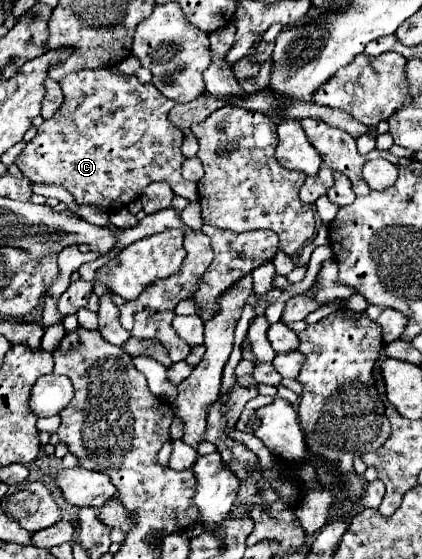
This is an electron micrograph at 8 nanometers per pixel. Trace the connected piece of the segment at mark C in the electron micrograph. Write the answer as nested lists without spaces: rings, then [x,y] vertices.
[[[110,68],[102,70],[82,70],[66,76],[62,82],[64,104],[60,110],[44,120],[38,130],[48,132],[48,138],[36,148],[30,148],[30,142],[16,158],[16,166],[28,176],[32,182],[46,182],[46,184],[60,184],[66,188],[78,204],[94,204],[104,208],[106,212],[120,210],[136,200],[142,190],[150,182],[168,182],[176,196],[184,196],[190,202],[198,200],[196,182],[188,182],[182,178],[182,162],[186,160],[180,146],[182,146],[182,132],[176,128],[166,116],[168,110],[174,106],[162,92],[158,92],[152,84],[140,84],[136,76],[118,74]]]

